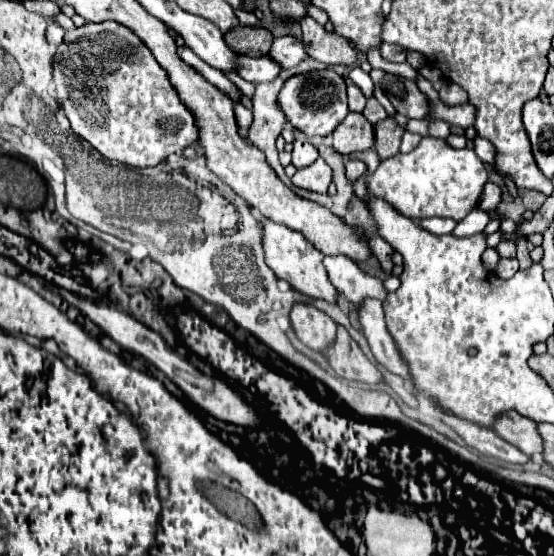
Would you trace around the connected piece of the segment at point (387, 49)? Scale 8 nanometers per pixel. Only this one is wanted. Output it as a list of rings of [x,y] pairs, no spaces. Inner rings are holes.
[[[382,44],[382,58],[390,62],[406,62],[406,50],[394,44]]]

